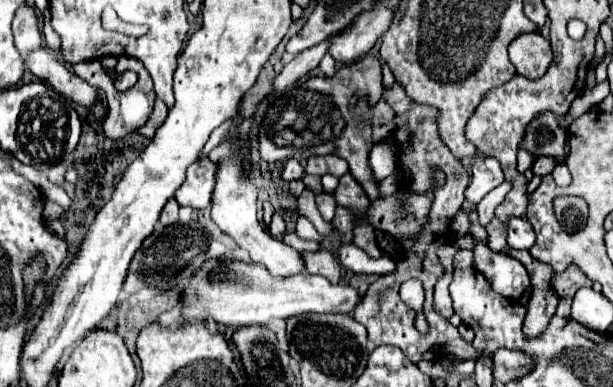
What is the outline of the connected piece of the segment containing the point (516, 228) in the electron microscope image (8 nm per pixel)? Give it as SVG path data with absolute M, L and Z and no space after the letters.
M514 217L508 221L508 249L528 249L534 245L534 231L526 219Z

